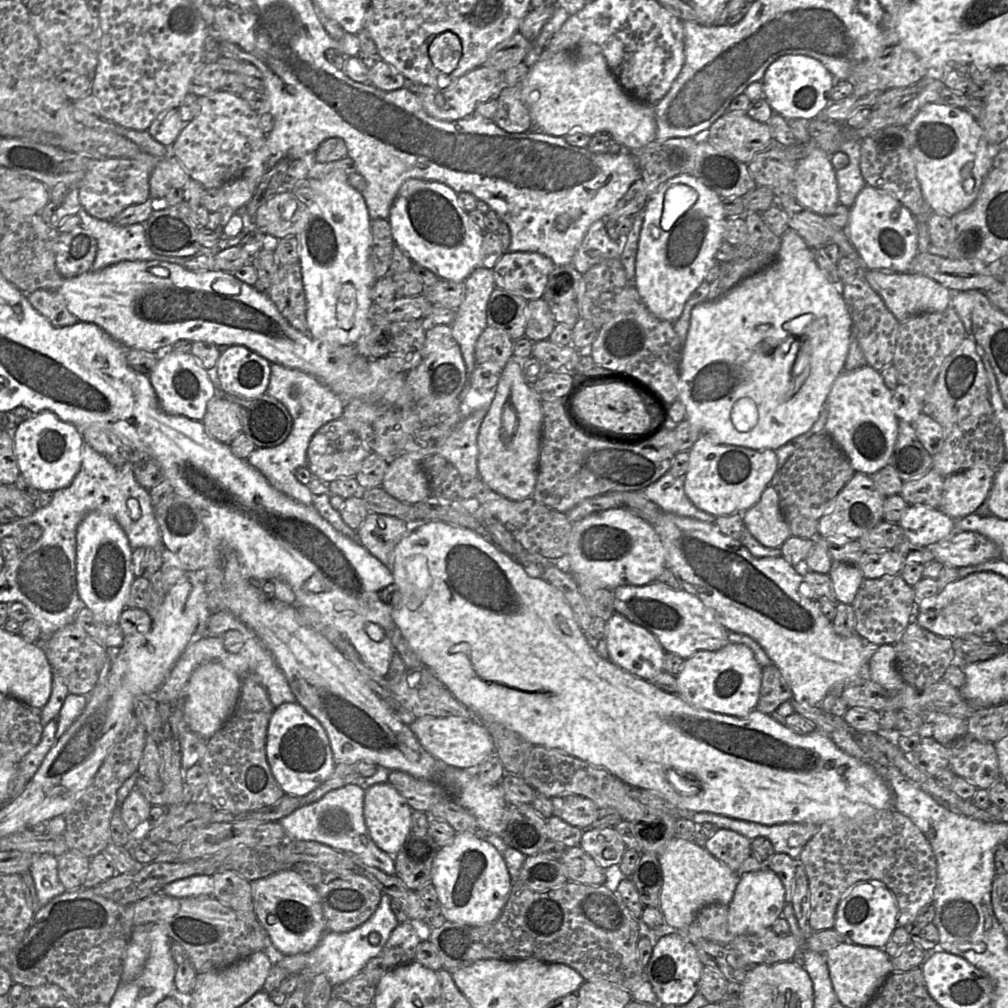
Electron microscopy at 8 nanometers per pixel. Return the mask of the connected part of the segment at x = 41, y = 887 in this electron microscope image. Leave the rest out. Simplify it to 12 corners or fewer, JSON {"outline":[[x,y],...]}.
{"outline":[[37,854],[30,867],[40,906],[66,892],[58,858]]}

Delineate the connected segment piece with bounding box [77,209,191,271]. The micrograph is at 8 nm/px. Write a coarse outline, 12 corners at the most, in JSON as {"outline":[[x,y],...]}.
{"outline":[[84,209],[80,226],[97,241],[90,271],[121,261],[163,261],[191,258],[154,253],[142,223],[119,226]]}

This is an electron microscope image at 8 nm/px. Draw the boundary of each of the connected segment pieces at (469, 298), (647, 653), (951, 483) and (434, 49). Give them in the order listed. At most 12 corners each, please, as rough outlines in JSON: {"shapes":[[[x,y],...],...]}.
{"shapes":[[[476,268],[464,281],[464,300],[450,325],[469,377],[475,345],[488,326],[493,270]],[[619,613],[606,622],[609,660],[650,680],[665,650],[646,628]],[[986,464],[945,477],[941,509],[975,513],[997,469]],[[447,31],[431,42],[428,53],[438,70],[450,73],[462,45]]]}

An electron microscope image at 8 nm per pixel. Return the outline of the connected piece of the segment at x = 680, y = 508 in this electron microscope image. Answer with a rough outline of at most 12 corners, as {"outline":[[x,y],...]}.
{"outline":[[668,471],[638,492],[663,512],[715,524],[686,496],[684,476]]}

